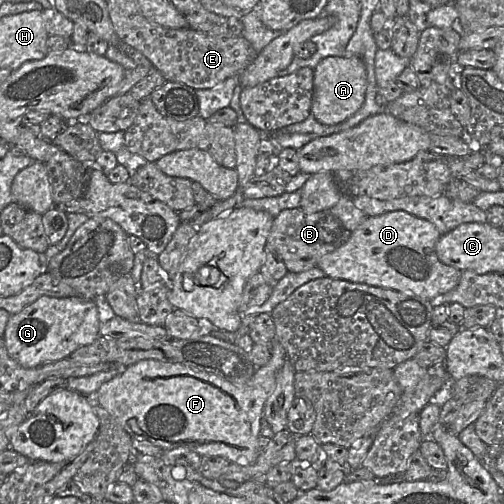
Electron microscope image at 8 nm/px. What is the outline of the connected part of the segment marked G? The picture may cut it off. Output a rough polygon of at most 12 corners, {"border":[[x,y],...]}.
{"border":[[42,296],[11,315],[4,340],[25,368],[99,336],[95,301]]}

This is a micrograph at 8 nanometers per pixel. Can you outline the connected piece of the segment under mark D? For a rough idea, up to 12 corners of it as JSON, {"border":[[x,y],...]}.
{"border":[[367,216],[318,261],[333,279],[430,301],[462,271],[432,222]]}

